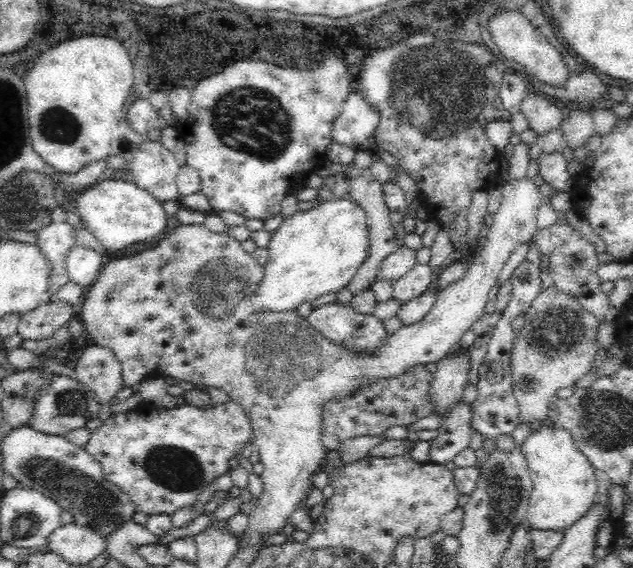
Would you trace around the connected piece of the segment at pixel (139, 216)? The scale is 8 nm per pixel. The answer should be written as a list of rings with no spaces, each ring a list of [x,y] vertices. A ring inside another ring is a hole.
[[[113,177],[81,191],[75,197],[73,205],[83,220],[83,228],[93,234],[107,252],[119,251],[139,241],[153,241],[167,229],[161,201],[137,184],[114,180]]]

